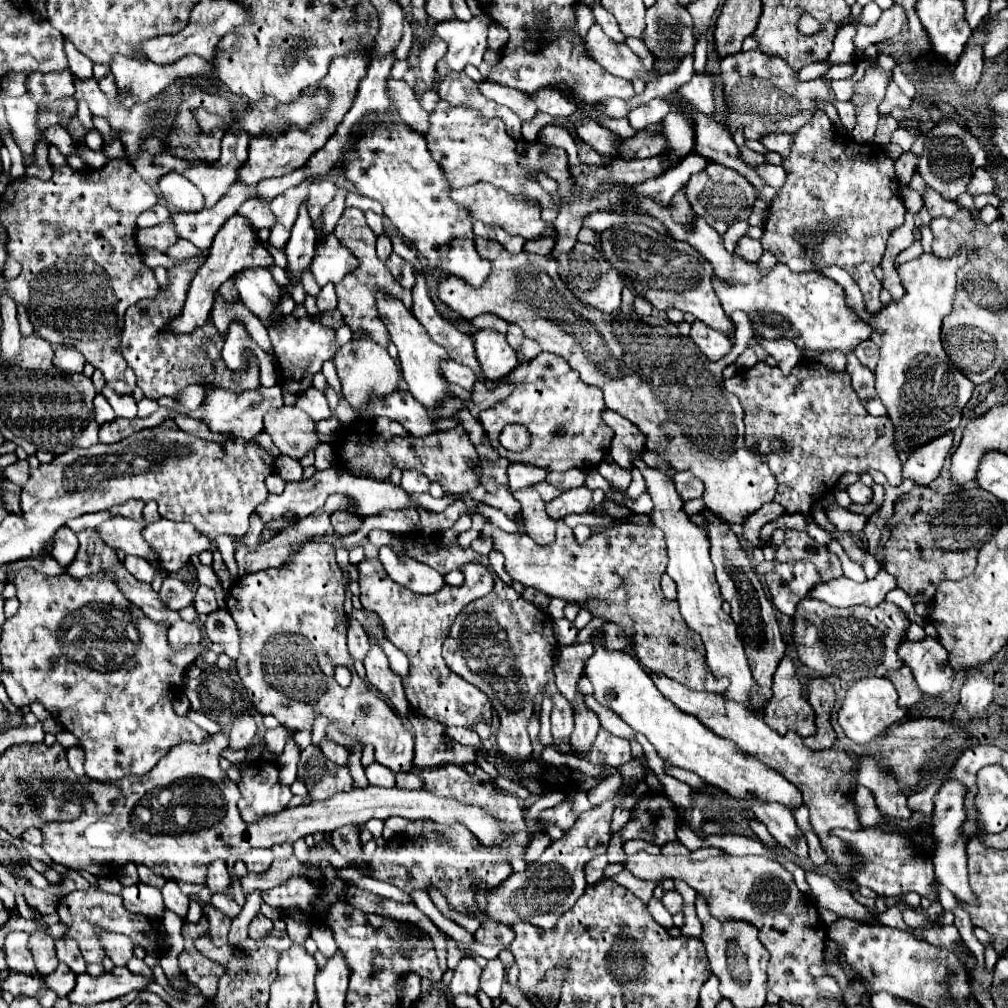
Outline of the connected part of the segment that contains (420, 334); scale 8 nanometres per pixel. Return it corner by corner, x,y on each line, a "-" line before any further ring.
374,291
374,297
378,301
378,313
380,313
380,319
384,321
388,333
390,333
390,339
392,343
398,347
398,357
400,357
400,363
402,363
402,377
404,381
408,383
408,391
426,407
434,407
436,403
440,403
442,399
448,399
448,397
454,397
452,393
446,391
446,381
444,377
440,375
440,363
448,357
444,347
434,343
426,331
422,331
422,325
418,323
418,319
414,319
414,313
412,309
404,307
400,303
400,299
388,295
388,293
382,293
382,291

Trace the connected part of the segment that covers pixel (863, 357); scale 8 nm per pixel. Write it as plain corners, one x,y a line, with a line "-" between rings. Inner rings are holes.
868,339
866,343
862,343
862,347
856,347
856,357
870,369
874,371
876,369
876,361
878,361
878,349
874,347
874,343

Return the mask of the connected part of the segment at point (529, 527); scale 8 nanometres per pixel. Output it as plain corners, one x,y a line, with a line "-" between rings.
526,487
522,491
514,493
514,499
522,505
522,517
524,517
524,533
534,539
538,545
548,545
554,541
556,533
556,521
552,521
544,511
544,501
536,493
534,487

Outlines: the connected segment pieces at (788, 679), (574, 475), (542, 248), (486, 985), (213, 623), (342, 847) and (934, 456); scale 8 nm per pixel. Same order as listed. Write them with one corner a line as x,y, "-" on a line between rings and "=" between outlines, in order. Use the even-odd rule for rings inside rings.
784,657
774,673
774,697
768,701
764,719
778,731
786,735
786,731
796,731
800,737
808,737
816,733
814,711
808,699
802,697
802,685
796,679
794,663
790,657
=
570,469
570,471
564,471
564,473
548,473
546,477
546,483
566,491
566,489
572,489
572,487
580,487
584,485
584,471
582,469
=
536,239
536,241
528,241
524,245
526,251
530,253
540,253
540,255
550,255
554,249
554,241
552,239
=
496,957
492,961
488,961
488,965
482,971
480,977
480,989
488,995
488,997
498,997
500,995
500,987
504,985
504,967
502,961
=
218,609
218,611
210,613
204,623
204,629
206,629
208,639
212,643
220,643
224,647
224,653
230,659
238,659
238,653
240,653
238,627
226,609
=
344,825
332,831
332,845
344,855
348,867
360,869
364,877
370,877
370,863
362,857
360,845
360,827
358,825
=
946,433
944,437
926,443
918,451
912,451
902,467
902,477
910,479
920,487
928,487
940,475
940,469
944,465
950,447
952,447
952,433

